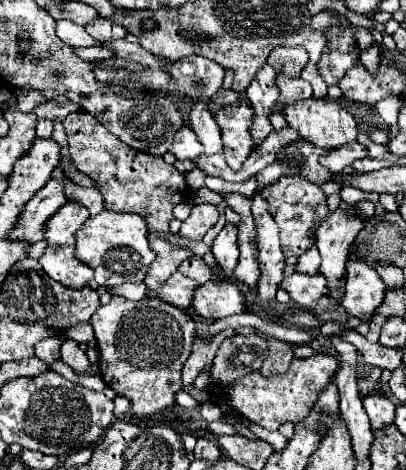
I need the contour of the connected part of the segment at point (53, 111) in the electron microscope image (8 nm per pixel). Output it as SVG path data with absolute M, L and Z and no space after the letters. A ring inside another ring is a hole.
M49 100L49 102L45 102L43 106L39 106L39 108L35 108L33 110L33 114L37 116L37 118L49 118L49 120L63 120L67 114L71 114L71 112L79 112L81 110L81 106L75 106L73 102L63 102L63 104L59 104L59 102L55 102L55 100Z

